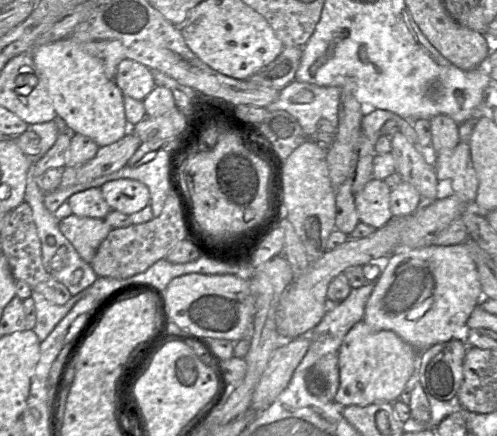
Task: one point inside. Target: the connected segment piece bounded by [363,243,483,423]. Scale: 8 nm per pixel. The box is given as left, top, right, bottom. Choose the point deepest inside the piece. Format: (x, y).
(425, 295)

